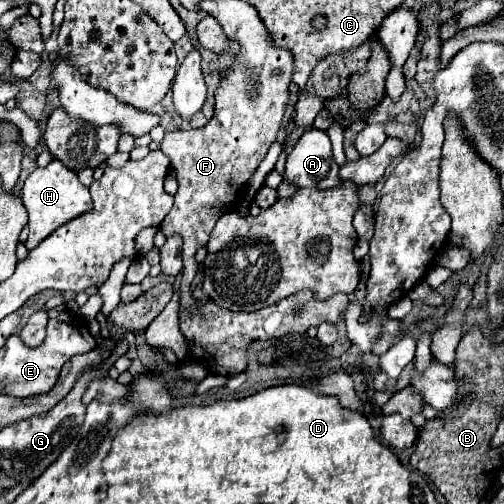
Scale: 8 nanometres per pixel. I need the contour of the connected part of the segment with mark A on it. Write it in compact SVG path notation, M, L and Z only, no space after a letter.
M307 130L297 144L293 146L291 154L287 156L287 164L285 164L285 172L283 172L283 180L291 182L297 188L333 188L337 184L341 184L341 178L337 176L337 168L339 164L333 158L331 152L331 142L329 136L323 130Z

